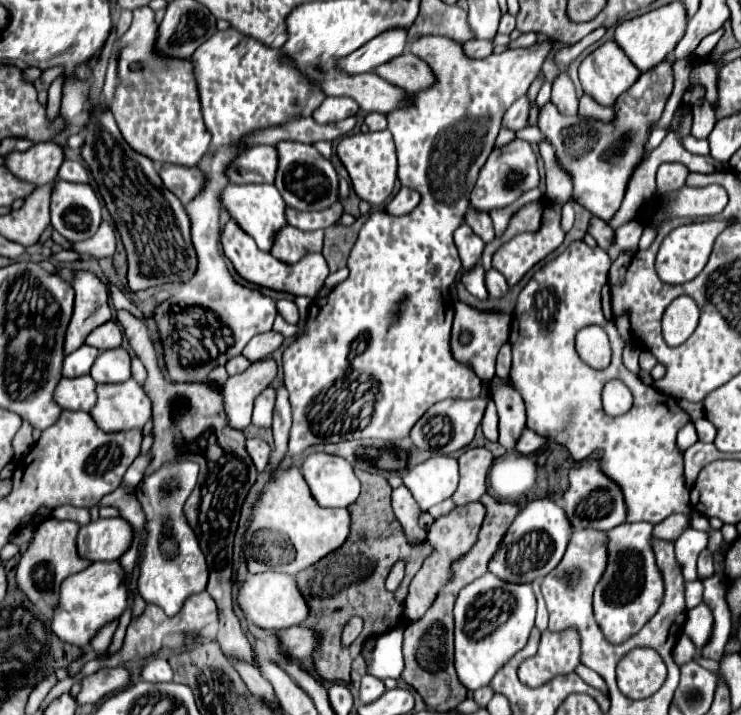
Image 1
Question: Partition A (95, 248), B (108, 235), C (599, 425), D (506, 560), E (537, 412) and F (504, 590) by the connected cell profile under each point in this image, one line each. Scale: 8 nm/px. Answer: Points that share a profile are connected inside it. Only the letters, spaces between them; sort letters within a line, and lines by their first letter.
A B
C E
D
F

